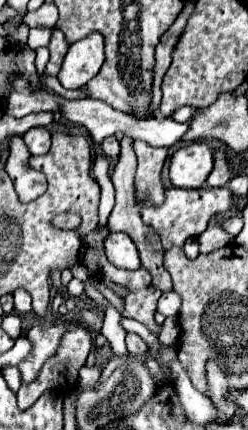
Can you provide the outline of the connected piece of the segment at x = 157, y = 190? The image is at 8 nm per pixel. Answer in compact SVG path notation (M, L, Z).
M135 140L133 148L137 156L135 198L139 202L145 198L145 206L159 206L165 200L161 170L167 158L167 148L153 148L141 140Z

